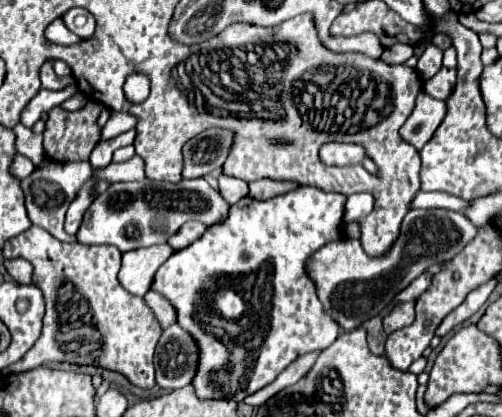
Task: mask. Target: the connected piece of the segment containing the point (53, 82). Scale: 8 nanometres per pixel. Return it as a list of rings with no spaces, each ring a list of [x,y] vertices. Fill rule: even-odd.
[[[50,61],[44,63],[44,67],[40,69],[40,81],[42,81],[42,87],[46,87],[46,89],[60,89],[60,87],[66,87],[66,85],[74,83],[72,77],[64,77],[64,79],[60,81],[60,79],[56,77]]]

